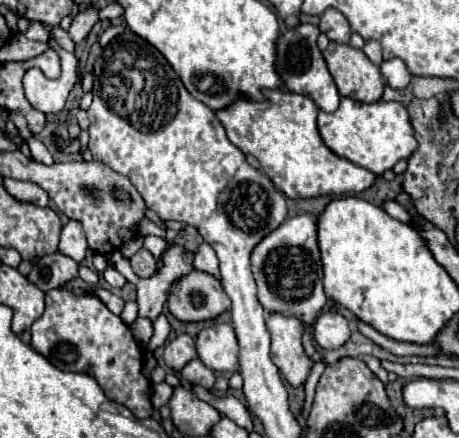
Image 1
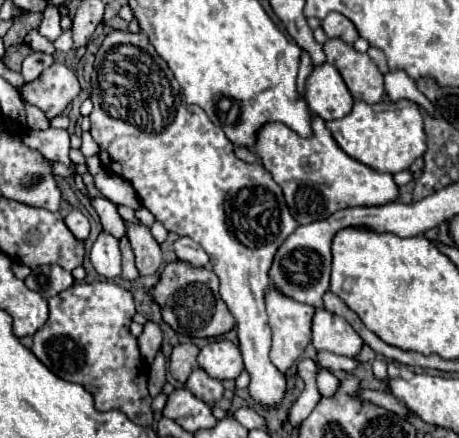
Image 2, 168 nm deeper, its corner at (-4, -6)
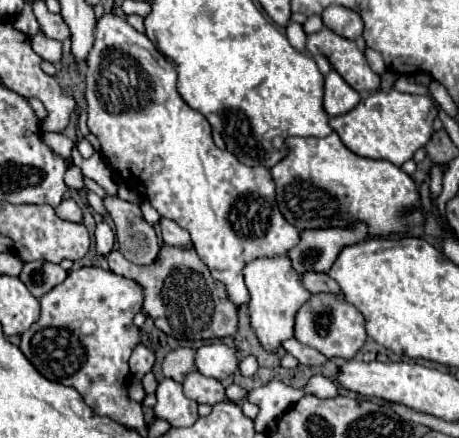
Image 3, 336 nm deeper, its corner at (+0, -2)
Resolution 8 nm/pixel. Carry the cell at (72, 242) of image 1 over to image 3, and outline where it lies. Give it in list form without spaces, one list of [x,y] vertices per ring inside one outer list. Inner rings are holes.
[[[64,199],[64,201],[56,207],[56,215],[58,215],[60,219],[66,219],[66,221],[82,223],[82,211],[80,211],[80,207],[74,203],[74,199]]]

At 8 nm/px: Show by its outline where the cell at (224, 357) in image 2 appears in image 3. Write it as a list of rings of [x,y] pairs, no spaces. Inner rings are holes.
[[[210,343],[196,351],[196,369],[212,379],[226,379],[238,367],[238,359],[234,351],[224,343]]]

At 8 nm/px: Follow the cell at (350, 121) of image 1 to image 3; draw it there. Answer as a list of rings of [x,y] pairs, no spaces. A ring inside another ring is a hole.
[[[374,91],[360,99],[360,103],[338,117],[330,119],[330,127],[340,135],[342,143],[360,157],[386,159],[394,165],[402,165],[424,147],[432,135],[432,123],[438,115],[432,95],[410,95],[400,91]]]

